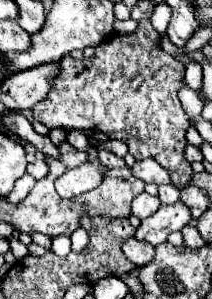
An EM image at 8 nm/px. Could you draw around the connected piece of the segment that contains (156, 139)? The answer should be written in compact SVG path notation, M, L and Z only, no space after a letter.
M149 19L139 21L139 27L135 29L135 33L131 33L131 35L127 35L127 37L123 37L123 35L111 35L109 39L105 39L105 43L101 43L99 47L95 47L95 55L93 55L91 59L75 61L73 57L67 55L67 57L63 57L59 63L61 63L61 69L59 69L59 75L57 75L57 79L55 79L55 83L53 83L51 93L47 95L45 101L37 103L37 105L31 109L35 121L39 121L39 123L43 123L43 125L47 125L47 127L63 127L63 129L79 129L79 131L97 127L99 131L107 133L111 139L119 139L119 141L127 143L129 153L131 153L137 161L151 157L151 159L155 159L161 167L167 167L167 171L171 171L171 183L173 183L173 187L185 189L185 187L191 183L193 169L191 169L191 163L185 159L185 145L187 145L187 141L185 141L185 131L187 131L187 127L189 127L191 123L189 123L189 117L185 115L185 111L183 111L183 107L181 107L181 101L179 101L179 97L177 97L177 91L179 91L179 87L183 85L185 65L183 65L181 61L173 59L169 53L165 53L165 51L161 49L161 33L157 33L157 31L153 29L153 25L151 25Z

